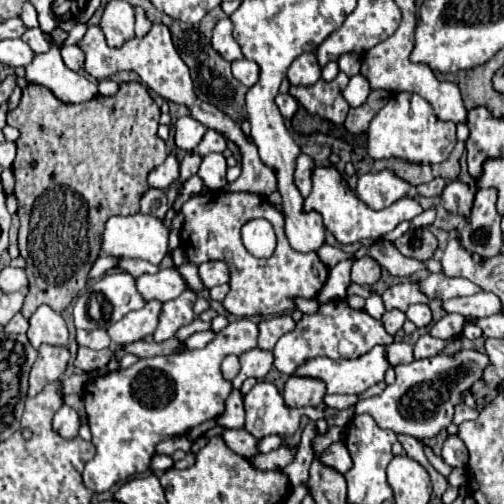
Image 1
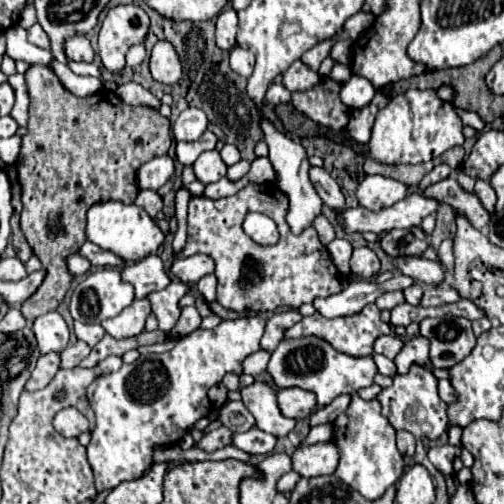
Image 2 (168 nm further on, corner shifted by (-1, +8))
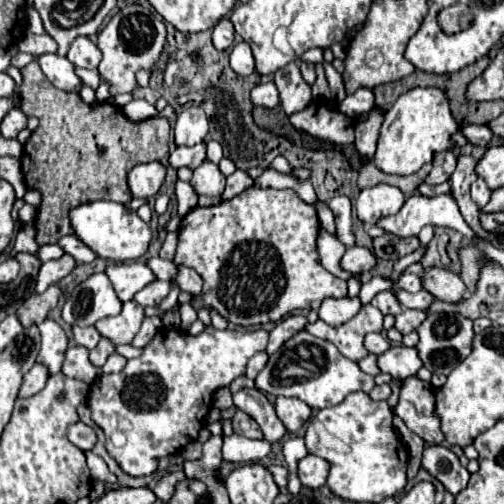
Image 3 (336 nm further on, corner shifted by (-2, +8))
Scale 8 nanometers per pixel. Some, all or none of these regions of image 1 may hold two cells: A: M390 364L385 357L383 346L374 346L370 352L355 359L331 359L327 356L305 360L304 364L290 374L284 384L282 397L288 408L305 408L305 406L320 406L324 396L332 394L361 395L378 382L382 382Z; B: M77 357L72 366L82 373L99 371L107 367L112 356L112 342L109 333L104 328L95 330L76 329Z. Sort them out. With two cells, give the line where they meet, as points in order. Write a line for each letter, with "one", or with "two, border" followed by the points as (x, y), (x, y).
A: two, border (290, 376), (316, 378), (324, 385), (326, 394)
B: two, border (79, 347), (90, 347), (92, 349), (111, 347)

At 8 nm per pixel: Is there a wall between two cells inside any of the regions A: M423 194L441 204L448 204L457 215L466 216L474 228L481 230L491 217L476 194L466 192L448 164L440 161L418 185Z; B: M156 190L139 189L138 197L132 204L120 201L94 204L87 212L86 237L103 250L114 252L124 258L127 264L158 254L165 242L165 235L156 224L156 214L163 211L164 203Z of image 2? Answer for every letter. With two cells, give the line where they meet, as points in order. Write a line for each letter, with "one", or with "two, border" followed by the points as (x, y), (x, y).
A: two, border (453, 174), (432, 183), (422, 190)
B: two, border (132, 203), (139, 205), (154, 218)

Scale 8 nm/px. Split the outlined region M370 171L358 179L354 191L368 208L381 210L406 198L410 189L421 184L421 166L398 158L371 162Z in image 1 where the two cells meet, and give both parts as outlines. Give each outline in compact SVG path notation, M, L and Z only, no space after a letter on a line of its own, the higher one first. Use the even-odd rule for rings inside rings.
M398 158L381 159L371 162L371 173L381 172L381 170L390 170L398 178L402 178L410 186L415 187L421 184L421 166L404 162Z
M381 170L376 173L369 171L355 182L357 182L357 186L354 184L356 196L372 210L392 206L401 198L406 198L412 189L412 186L395 176L390 170Z

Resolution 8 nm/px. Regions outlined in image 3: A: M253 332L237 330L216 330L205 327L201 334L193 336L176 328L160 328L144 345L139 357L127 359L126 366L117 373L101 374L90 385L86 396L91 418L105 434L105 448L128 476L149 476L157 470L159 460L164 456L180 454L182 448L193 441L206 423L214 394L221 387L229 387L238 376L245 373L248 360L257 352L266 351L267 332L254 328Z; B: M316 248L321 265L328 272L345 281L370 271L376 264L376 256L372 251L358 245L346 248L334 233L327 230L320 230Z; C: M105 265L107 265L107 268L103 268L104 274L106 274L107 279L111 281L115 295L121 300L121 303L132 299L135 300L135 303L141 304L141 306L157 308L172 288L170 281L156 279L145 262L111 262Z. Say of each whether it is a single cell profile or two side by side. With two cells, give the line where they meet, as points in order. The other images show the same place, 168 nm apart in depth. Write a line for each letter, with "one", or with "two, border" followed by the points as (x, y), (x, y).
A: one
B: two, border (346, 248), (338, 264), (343, 269), (356, 275)
C: two, border (155, 279), (141, 287), (132, 298)

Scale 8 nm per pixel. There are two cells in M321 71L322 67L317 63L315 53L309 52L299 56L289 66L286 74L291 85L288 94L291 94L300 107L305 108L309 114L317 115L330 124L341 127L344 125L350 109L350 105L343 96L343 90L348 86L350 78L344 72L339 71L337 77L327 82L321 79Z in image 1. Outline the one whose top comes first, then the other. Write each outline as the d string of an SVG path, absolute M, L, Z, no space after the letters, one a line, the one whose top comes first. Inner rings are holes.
M309 52L299 56L289 66L286 78L291 86L313 86L321 79L322 67L317 63L315 53Z
M339 71L337 77L330 82L320 79L313 86L290 86L288 94L309 114L341 127L350 109L343 96L343 90L348 86L349 80L344 72Z

